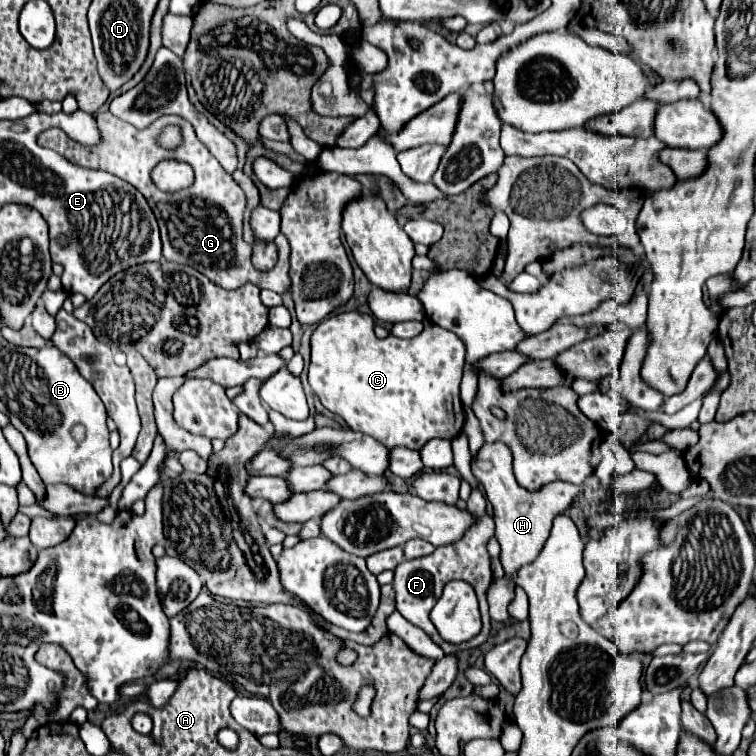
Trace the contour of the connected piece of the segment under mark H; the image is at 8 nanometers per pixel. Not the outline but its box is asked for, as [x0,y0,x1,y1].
[472,443,590,621]

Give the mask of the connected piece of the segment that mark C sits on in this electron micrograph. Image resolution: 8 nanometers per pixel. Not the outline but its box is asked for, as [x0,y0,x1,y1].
[308,311,464,449]

